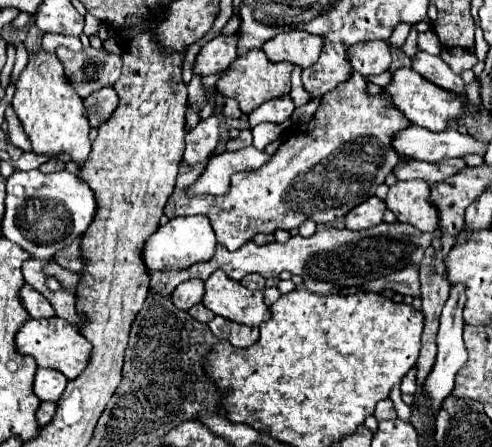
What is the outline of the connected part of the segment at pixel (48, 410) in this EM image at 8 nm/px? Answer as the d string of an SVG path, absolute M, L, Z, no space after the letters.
M41 403L39 405L39 409L37 409L37 421L39 421L41 427L51 421L51 417L55 415L55 407L57 407L57 403Z

